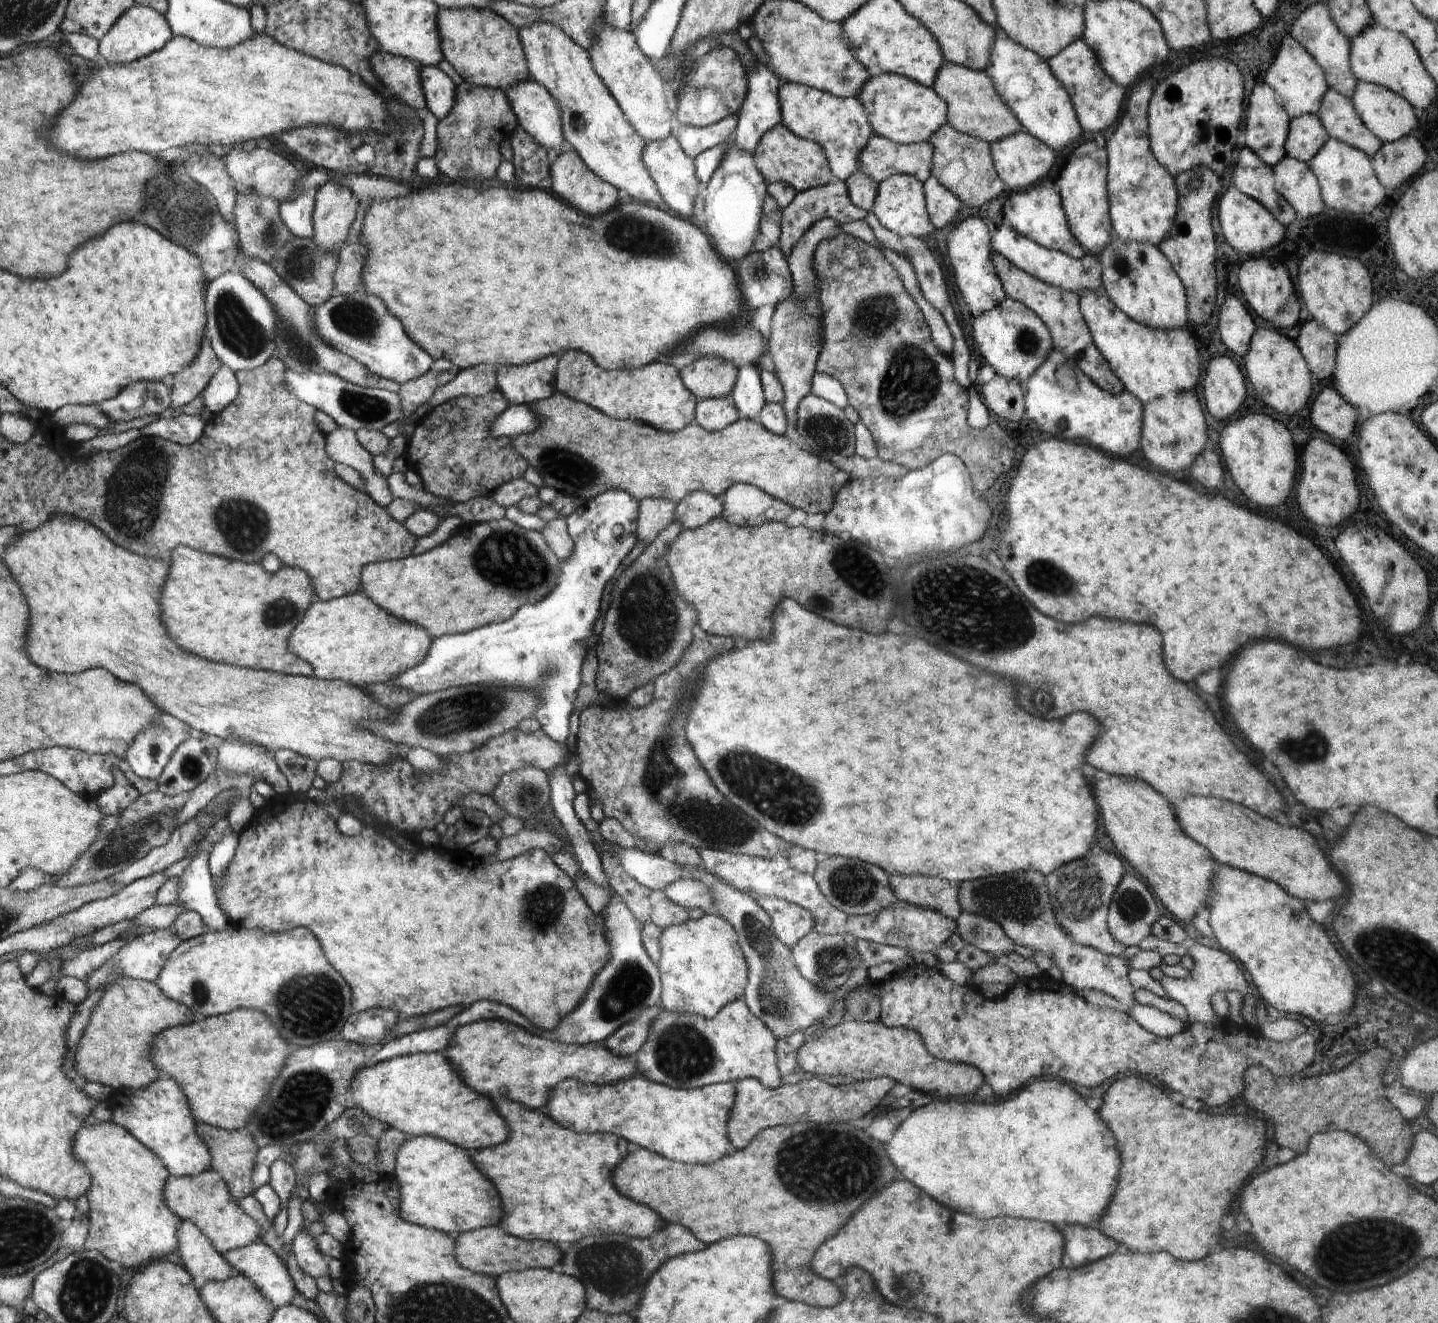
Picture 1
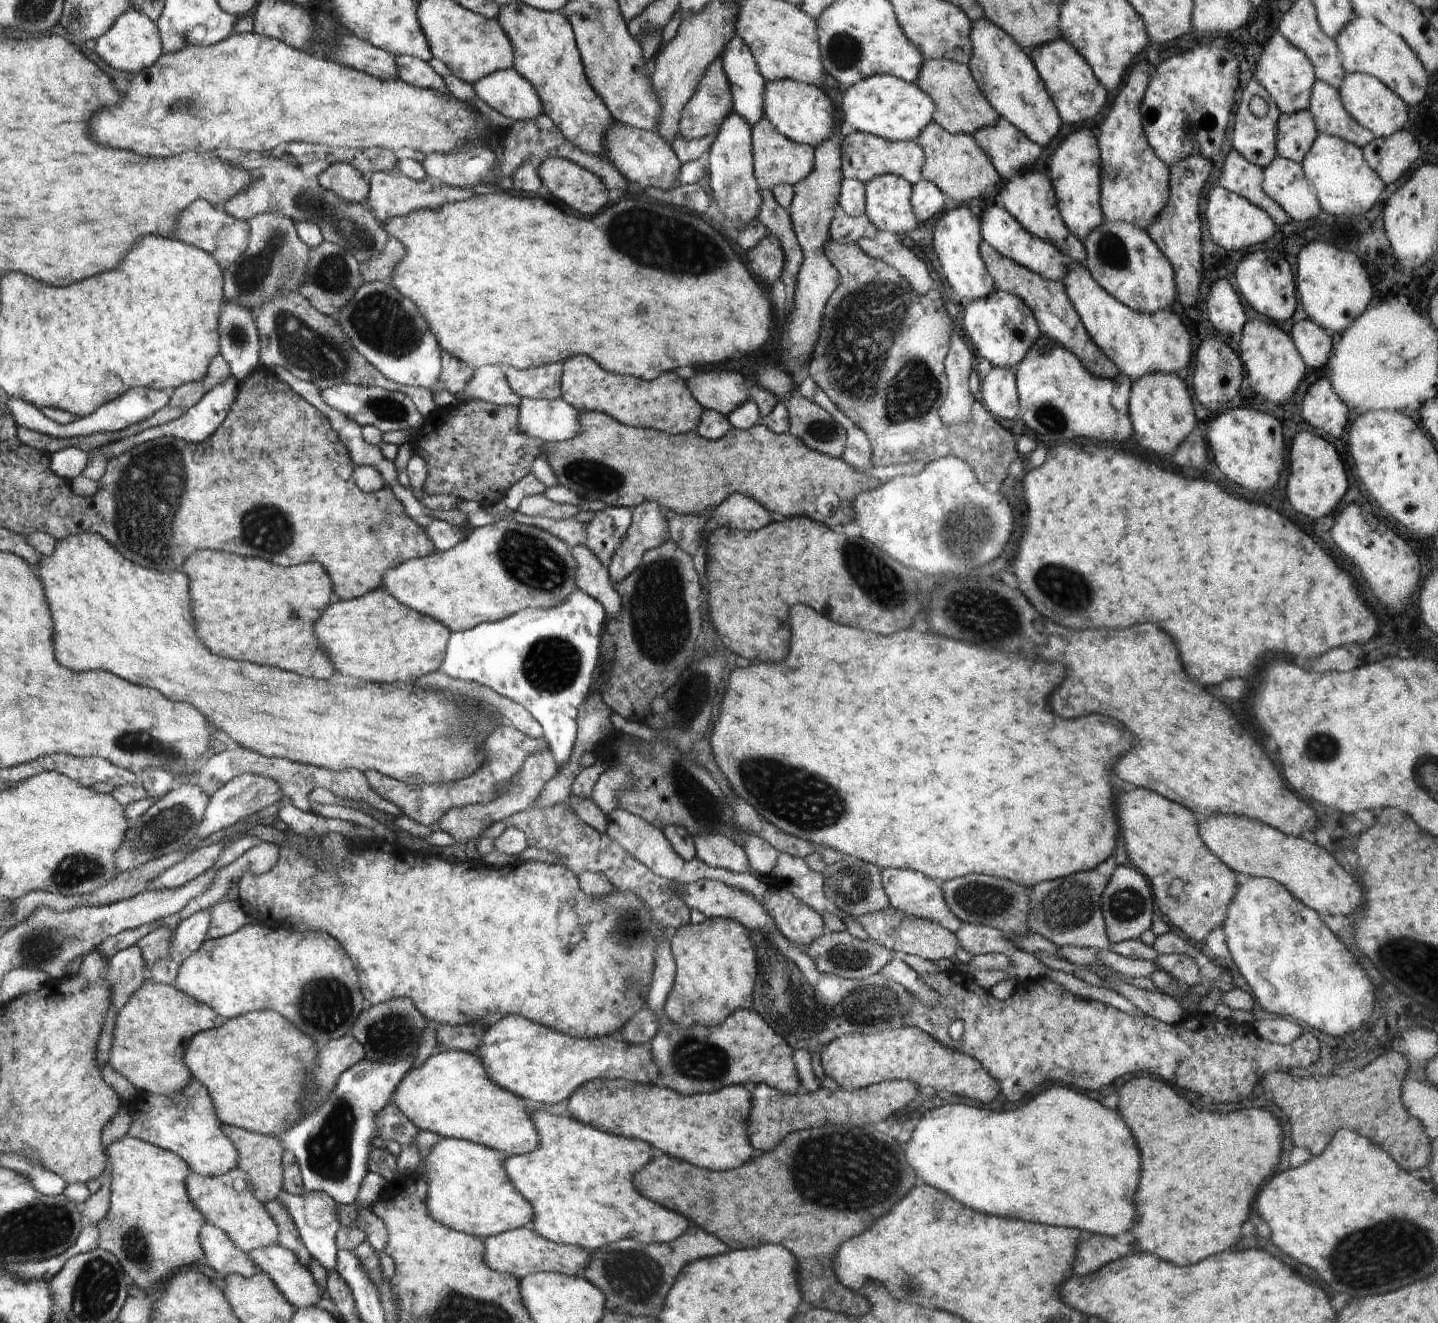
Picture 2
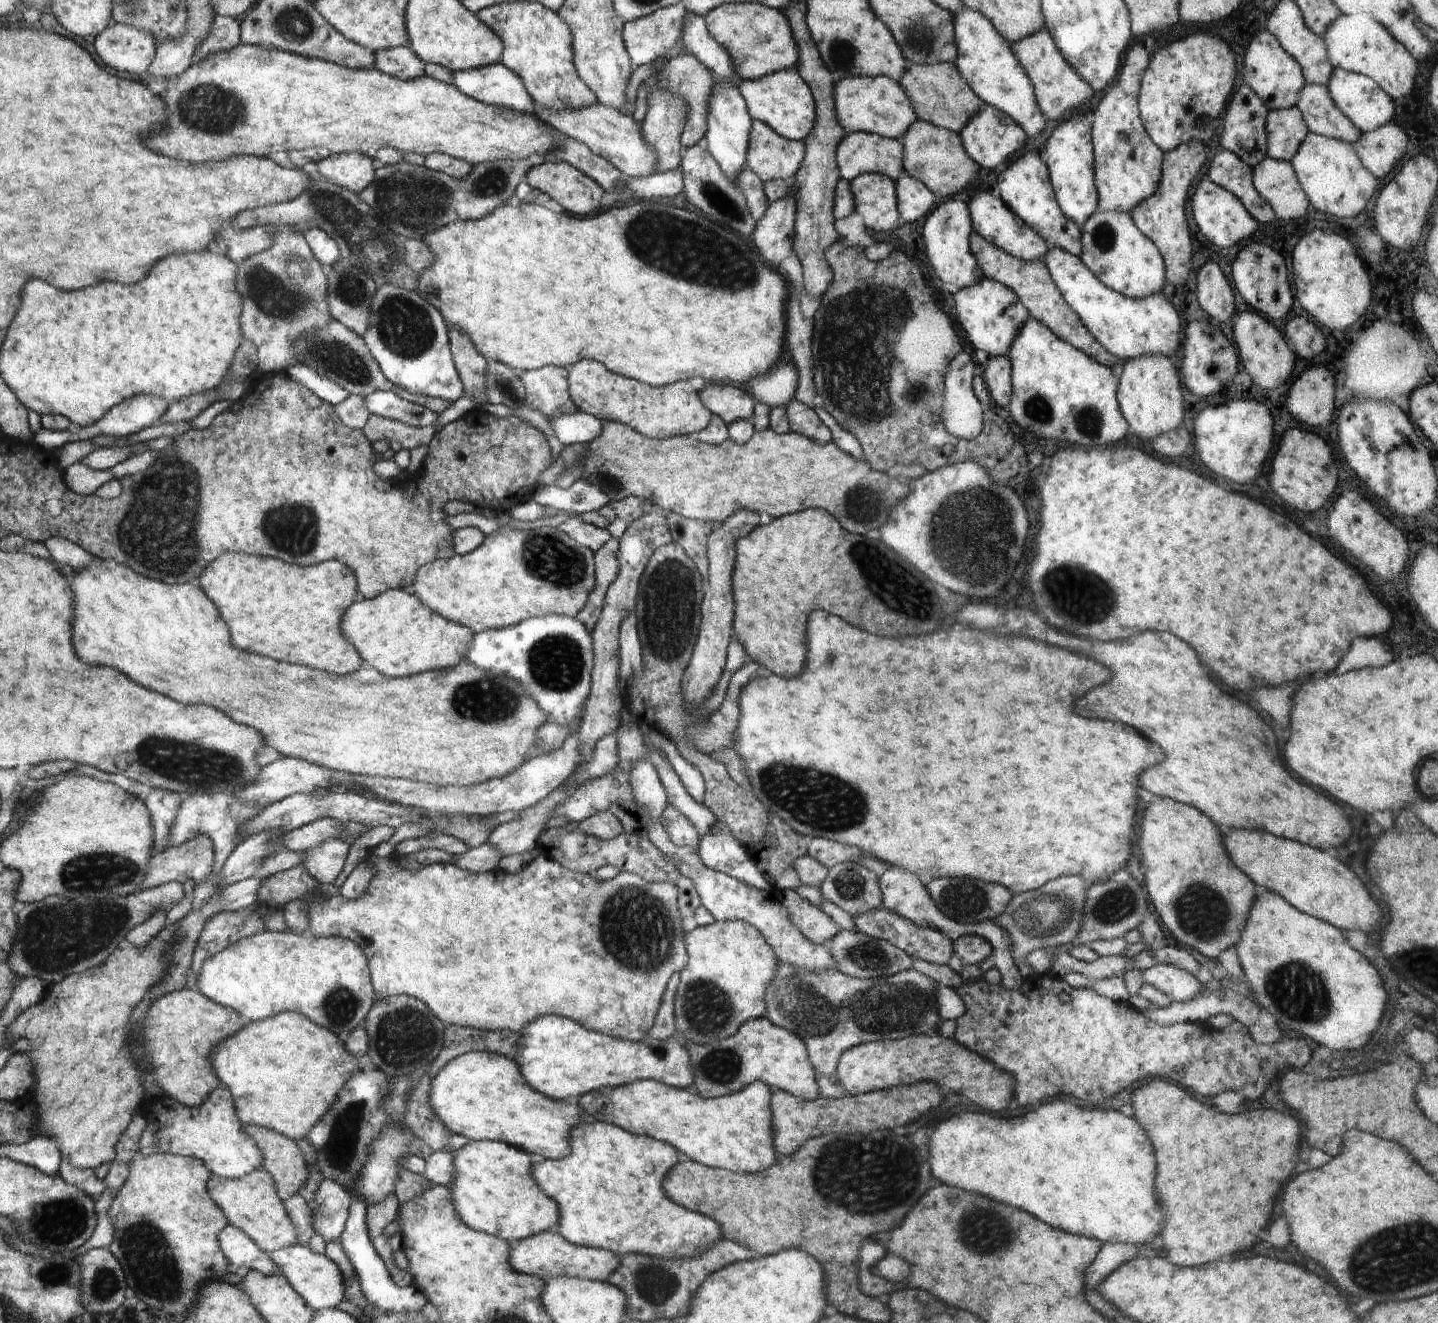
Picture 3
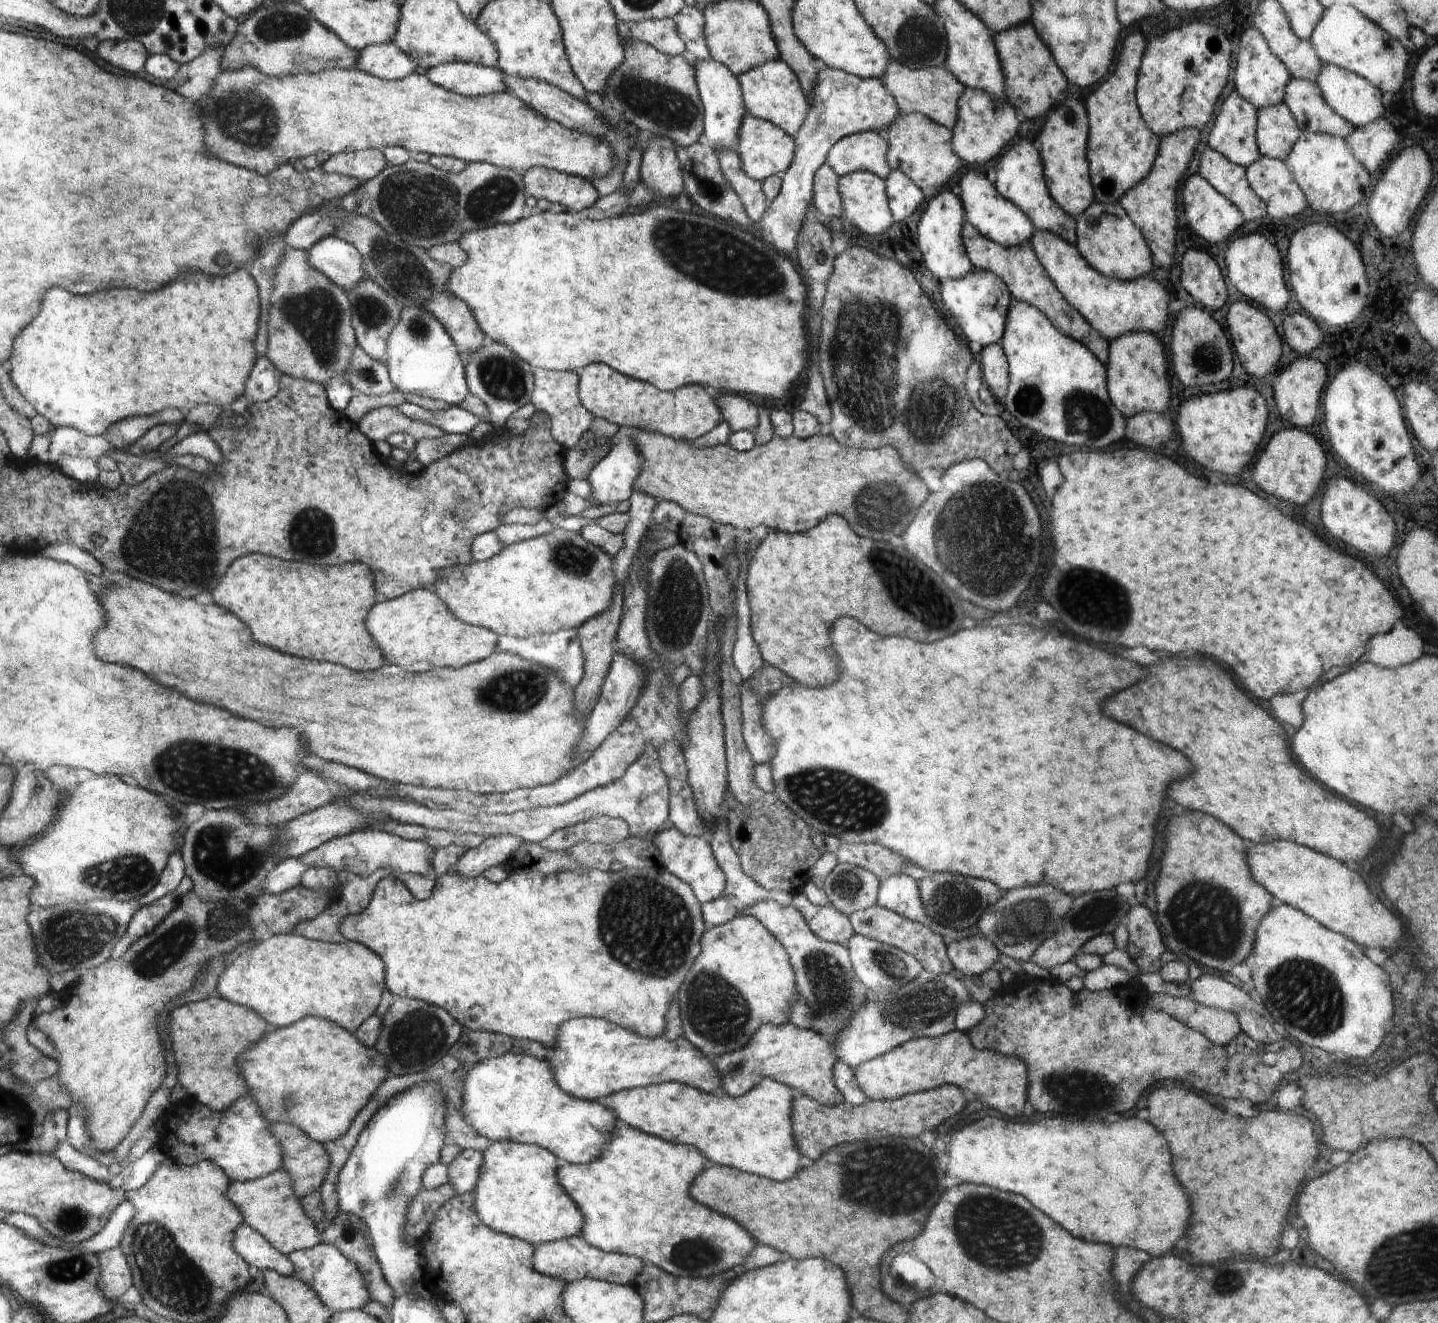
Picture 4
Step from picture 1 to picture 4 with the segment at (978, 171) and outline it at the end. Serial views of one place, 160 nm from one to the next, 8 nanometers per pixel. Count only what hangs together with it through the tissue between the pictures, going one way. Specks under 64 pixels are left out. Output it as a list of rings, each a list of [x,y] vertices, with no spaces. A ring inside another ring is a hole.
[[[900,113],[888,126],[884,136],[888,143],[887,161],[891,170],[903,172],[926,196],[926,202],[952,178],[962,165],[952,150],[952,130],[936,124],[922,113]]]

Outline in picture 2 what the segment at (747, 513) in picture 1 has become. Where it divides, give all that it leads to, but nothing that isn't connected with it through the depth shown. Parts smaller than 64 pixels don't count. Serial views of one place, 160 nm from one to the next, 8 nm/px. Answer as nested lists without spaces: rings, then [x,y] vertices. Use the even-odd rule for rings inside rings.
[[[734,493],[711,510],[710,518],[705,524],[702,544],[705,545],[711,532],[720,527],[754,531],[770,522],[772,520],[767,508],[749,496]]]

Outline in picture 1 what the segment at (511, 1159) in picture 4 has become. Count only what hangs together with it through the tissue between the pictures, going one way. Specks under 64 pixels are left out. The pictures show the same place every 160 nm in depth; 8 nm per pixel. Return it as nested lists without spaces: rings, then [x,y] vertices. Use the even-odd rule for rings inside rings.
[[[410,1137],[398,1152],[395,1172],[392,1175],[401,1184],[399,1211],[403,1219],[426,1228],[441,1230],[453,1237],[500,1224],[503,1219],[501,1196],[495,1184],[475,1165],[471,1156],[472,1152],[438,1137]]]

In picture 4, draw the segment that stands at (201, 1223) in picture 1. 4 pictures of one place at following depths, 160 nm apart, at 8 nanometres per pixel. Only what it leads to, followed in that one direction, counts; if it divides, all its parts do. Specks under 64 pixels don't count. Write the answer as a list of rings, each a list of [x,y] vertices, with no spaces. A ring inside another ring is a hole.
[[[284,1168],[260,1179],[230,1182],[227,1195],[241,1210],[246,1220],[245,1225],[262,1233],[262,1236],[286,1255],[292,1251],[316,1247],[323,1242],[323,1233],[319,1232],[317,1224],[306,1214],[302,1199],[295,1195],[294,1180]]]

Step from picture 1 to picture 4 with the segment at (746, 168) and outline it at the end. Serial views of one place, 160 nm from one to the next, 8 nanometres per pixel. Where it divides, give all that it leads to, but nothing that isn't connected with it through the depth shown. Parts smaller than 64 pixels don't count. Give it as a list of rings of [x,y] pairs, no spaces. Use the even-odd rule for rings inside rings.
[[[711,56],[706,60],[696,59],[693,68],[696,70],[697,88],[700,90],[702,104],[705,107],[704,133],[712,142],[712,148],[737,144],[741,120],[747,116],[743,94],[737,76],[734,76],[721,62]]]

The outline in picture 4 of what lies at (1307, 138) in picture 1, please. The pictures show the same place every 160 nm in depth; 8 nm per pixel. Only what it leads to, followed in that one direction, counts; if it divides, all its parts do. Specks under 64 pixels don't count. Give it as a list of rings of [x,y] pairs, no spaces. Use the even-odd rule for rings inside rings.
[[[1286,104],[1258,110],[1256,138],[1261,156],[1285,161],[1300,133]]]

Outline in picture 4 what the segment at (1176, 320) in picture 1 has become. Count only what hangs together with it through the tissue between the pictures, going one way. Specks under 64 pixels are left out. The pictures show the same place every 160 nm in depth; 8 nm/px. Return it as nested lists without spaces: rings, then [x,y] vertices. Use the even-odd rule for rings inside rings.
[[[1094,201],[1076,218],[1076,246],[1086,262],[1108,278],[1134,280],[1154,270],[1152,252],[1141,230],[1134,224],[1122,205]]]

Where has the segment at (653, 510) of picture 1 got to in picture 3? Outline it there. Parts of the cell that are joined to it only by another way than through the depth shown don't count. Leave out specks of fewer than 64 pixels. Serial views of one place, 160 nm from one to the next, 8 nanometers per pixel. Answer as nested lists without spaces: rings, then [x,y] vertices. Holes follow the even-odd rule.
[[[663,510],[648,511],[643,514],[642,518],[633,520],[618,538],[618,542],[619,574],[611,583],[610,588],[607,588],[600,618],[593,631],[590,632],[594,637],[596,666],[593,670],[593,690],[590,691],[589,699],[585,703],[585,711],[581,714],[581,723],[576,730],[581,738],[581,753],[583,754],[579,766],[594,750],[594,745],[599,738],[616,732],[622,723],[623,698],[619,687],[619,628],[623,620],[635,610],[640,578],[646,570],[651,554],[657,548],[673,542],[666,513]],[[573,776],[567,780],[564,786],[554,789],[533,807],[520,811],[518,820],[498,825],[491,830],[487,840],[502,857],[522,854],[534,850],[538,846],[540,833],[546,822],[552,817],[551,810],[560,804],[576,788]]]

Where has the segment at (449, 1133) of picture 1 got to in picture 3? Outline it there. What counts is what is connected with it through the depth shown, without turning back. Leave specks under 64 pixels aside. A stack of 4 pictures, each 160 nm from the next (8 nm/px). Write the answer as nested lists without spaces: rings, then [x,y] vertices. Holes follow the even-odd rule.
[[[471,1052],[452,1059],[441,1071],[438,1071],[438,1074],[435,1077],[432,1077],[430,1094],[430,1102],[435,1113],[445,1122],[446,1126],[453,1132],[453,1134],[463,1134],[466,1138],[474,1141],[482,1139],[487,1141],[500,1141],[509,1145],[514,1145],[516,1148],[529,1152],[536,1158],[560,1160],[564,1159],[565,1156],[570,1155],[571,1131],[577,1125],[584,1122],[582,1120],[582,1114],[585,1113],[585,1110],[580,1105],[561,1103],[561,1101],[554,1100],[544,1093],[532,1088],[523,1077],[521,1068],[514,1059],[493,1052]]]

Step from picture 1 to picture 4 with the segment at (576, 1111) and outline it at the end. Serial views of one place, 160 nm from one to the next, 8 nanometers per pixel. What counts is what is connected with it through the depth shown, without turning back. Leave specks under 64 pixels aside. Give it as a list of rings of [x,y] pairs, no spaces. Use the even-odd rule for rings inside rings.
[[[761,1078],[760,1084],[739,1097],[718,1096],[674,1081],[618,1091],[602,1102],[617,1114],[619,1122],[624,1121],[632,1128],[661,1137],[664,1141],[670,1140],[676,1144],[690,1144],[702,1148],[702,1152],[706,1152],[706,1156],[710,1156],[712,1162],[782,1182],[792,1180],[802,1170],[802,1154],[794,1140],[791,1121],[794,1097],[795,1093],[788,1085]]]

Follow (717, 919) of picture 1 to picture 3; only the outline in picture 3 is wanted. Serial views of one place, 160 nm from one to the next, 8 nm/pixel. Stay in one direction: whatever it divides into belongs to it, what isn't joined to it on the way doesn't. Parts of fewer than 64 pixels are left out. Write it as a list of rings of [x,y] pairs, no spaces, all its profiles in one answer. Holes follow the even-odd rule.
[[[715,920],[711,925],[697,926],[686,933],[685,944],[688,964],[674,980],[677,987],[674,1016],[677,1032],[680,1032],[686,1041],[705,1045],[728,1039],[735,1035],[747,1020],[762,1017],[765,1014],[766,987],[773,982],[780,960],[755,926],[744,921]]]

